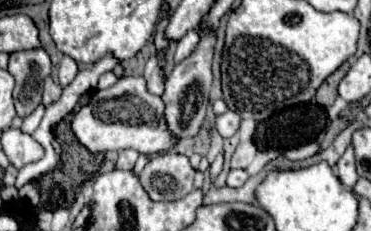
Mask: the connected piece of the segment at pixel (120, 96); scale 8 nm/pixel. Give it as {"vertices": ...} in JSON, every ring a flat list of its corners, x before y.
{"vertices":[[143,76,119,78,115,86,97,90,89,104,85,104,71,122,71,130,75,138,91,152,109,152,109,150,125,150,133,148,139,154,161,154,173,150,179,142,175,134,167,130,167,120,163,118,163,100,147,92,147,84]]}

